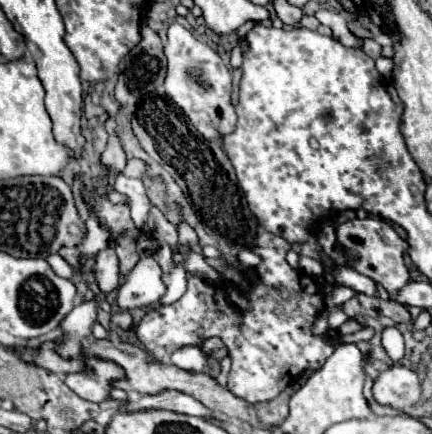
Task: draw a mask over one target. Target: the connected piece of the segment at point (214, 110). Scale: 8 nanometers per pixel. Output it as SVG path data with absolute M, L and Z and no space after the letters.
M172 23L168 27L164 55L168 59L168 75L164 83L166 95L188 115L196 131L206 139L218 139L230 133L236 123L236 111L232 105L232 75L218 53L214 53L206 43L198 41L192 31Z

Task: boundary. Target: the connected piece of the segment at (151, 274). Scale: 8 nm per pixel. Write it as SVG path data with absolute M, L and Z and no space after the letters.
M142 257L118 287L116 303L120 309L136 309L158 303L166 287L160 279L160 265L152 257Z

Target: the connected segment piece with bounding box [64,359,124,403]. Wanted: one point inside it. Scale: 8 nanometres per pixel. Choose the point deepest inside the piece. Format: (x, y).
(93, 384)

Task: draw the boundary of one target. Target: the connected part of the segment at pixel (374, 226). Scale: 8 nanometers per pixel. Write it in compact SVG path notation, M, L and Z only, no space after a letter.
M380 217L352 219L352 221L338 225L336 235L338 235L338 243L350 255L350 265L358 273L382 283L390 295L396 295L410 281L410 273L404 261L404 255L408 251L408 241L402 239L388 221Z

